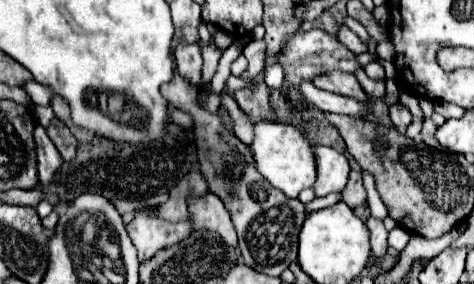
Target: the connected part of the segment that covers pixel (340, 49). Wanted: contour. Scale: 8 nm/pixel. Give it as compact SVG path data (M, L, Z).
M312 29L312 31L298 31L294 33L284 49L282 49L282 57L280 57L280 63L284 65L284 75L286 75L286 81L290 85L298 85L300 81L312 81L312 77L320 75L320 73L326 73L326 71L334 71L334 69L340 69L340 71L356 71L360 65L356 63L354 59L354 53L348 51L336 37L320 31L320 29Z

